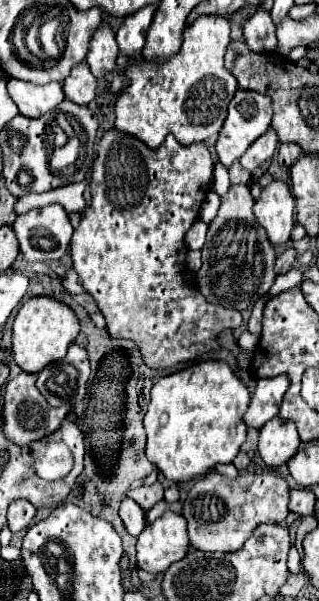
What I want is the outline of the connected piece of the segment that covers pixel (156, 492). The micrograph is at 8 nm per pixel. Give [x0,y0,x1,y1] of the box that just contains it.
[127,483,163,511]

